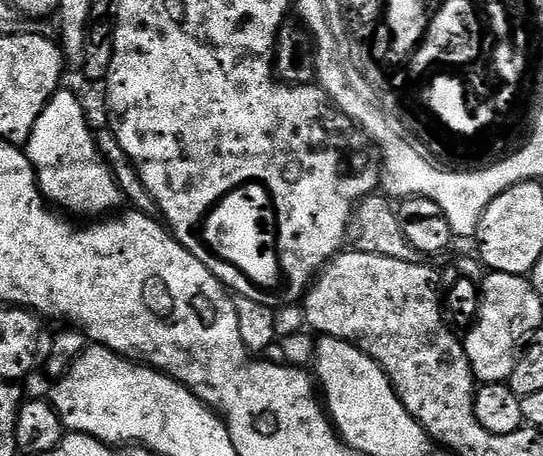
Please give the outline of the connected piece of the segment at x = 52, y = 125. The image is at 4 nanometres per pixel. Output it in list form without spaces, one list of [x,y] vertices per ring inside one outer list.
[[[67,87],[57,89],[42,115],[38,115],[26,142],[26,152],[36,172],[40,194],[57,210],[88,217],[84,219],[100,219],[111,214],[115,210],[112,208],[122,201],[114,175],[96,146],[93,126],[88,126],[88,117],[79,99]]]

